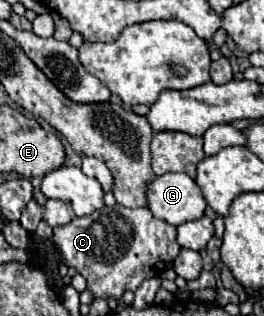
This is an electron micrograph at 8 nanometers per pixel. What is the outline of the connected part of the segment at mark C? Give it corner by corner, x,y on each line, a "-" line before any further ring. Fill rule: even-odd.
115,204
91,216
73,218
65,226
55,226
51,240
63,262
73,266
87,280
87,290
95,298
119,300
123,292
135,292
143,280
171,268
173,258
181,250
175,236
175,226
157,220
149,208
125,208

